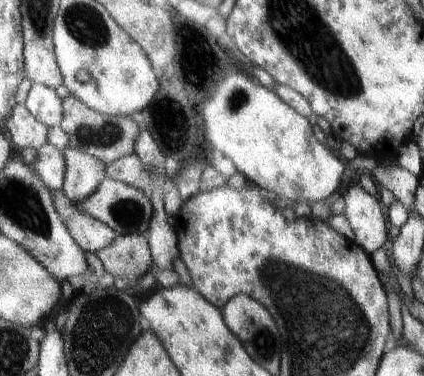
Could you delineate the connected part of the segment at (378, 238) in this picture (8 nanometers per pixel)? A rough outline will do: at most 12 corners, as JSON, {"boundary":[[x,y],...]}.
{"boundary":[[351,185],[342,196],[354,245],[372,254],[390,239],[377,197]]}

